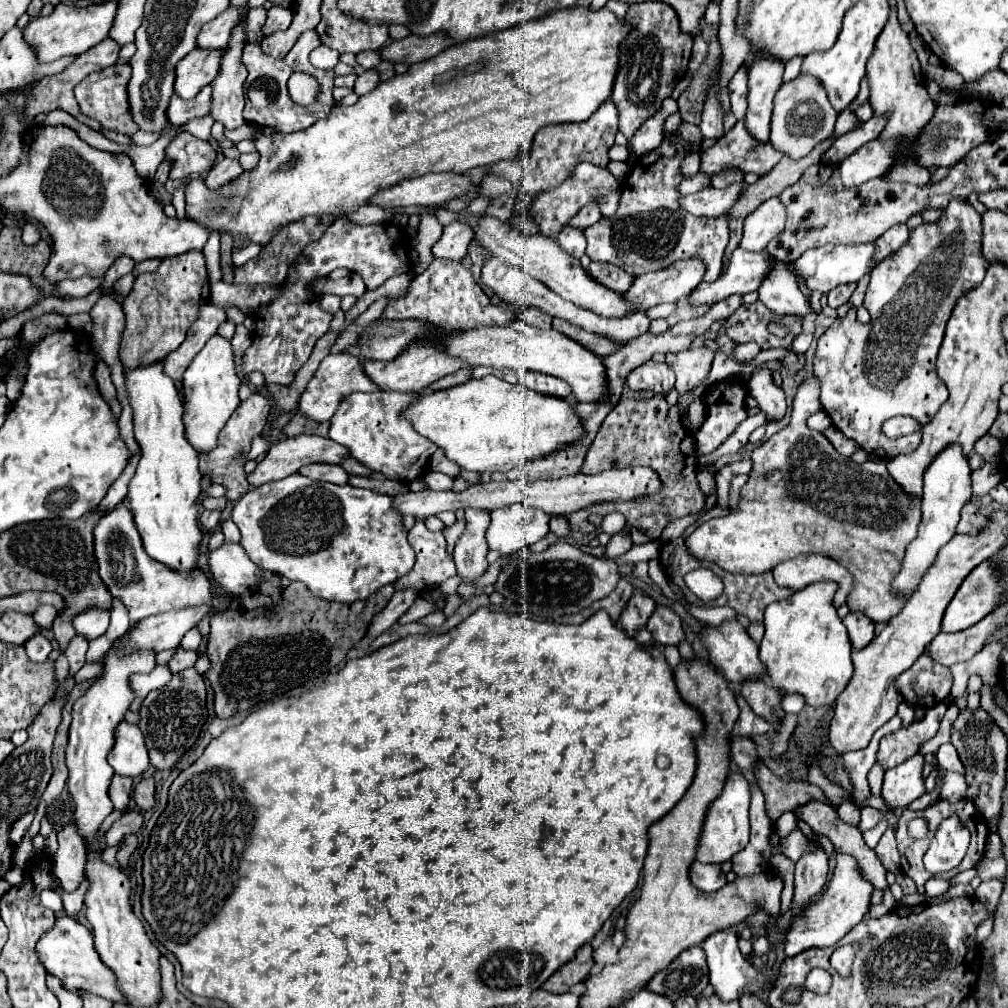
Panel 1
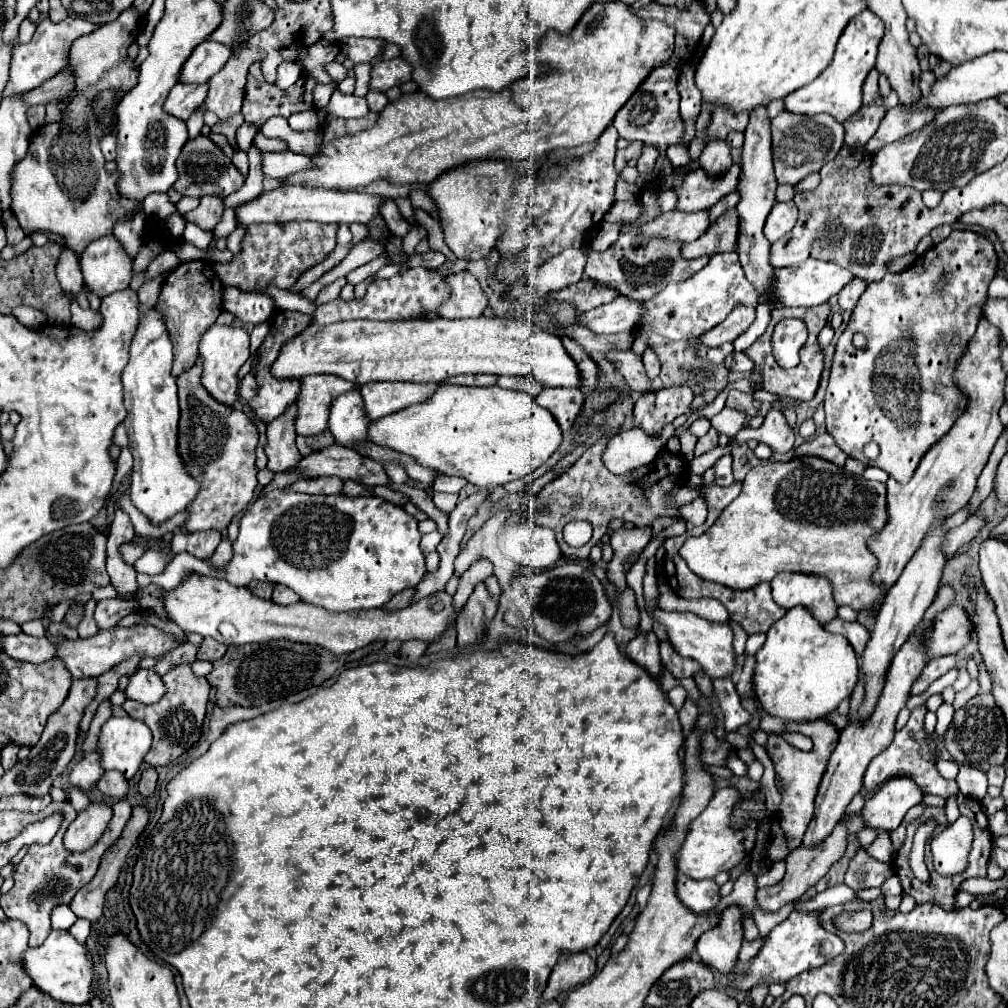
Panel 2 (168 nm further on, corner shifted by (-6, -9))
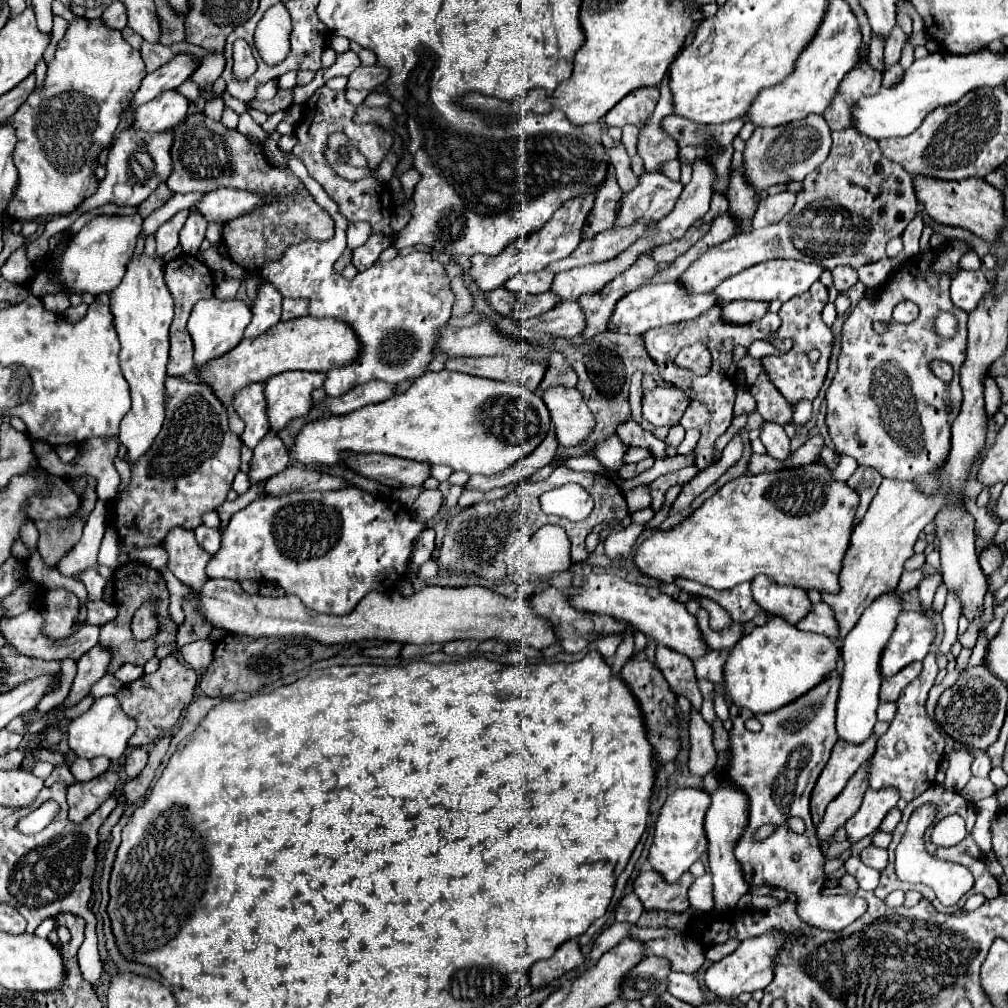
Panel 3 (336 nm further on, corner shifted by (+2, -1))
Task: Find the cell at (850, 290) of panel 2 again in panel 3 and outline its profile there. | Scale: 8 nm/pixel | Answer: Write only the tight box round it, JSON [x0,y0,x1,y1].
[832,267,858,293]

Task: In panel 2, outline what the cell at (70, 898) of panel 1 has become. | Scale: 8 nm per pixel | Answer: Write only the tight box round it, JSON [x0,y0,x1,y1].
[68,919,90,943]

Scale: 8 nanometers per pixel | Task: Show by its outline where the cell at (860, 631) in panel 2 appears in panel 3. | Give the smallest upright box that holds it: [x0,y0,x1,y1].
[798,603,840,639]

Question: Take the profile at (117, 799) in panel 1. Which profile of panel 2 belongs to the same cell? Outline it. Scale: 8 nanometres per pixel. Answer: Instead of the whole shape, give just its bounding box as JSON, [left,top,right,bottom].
[96,771,128,799]

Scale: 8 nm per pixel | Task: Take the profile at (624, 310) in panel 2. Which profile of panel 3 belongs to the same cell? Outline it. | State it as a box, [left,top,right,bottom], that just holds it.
[524,301,586,337]

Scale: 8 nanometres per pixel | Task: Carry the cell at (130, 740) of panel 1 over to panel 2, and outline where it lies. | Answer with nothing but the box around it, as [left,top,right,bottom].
[98,717,152,779]

